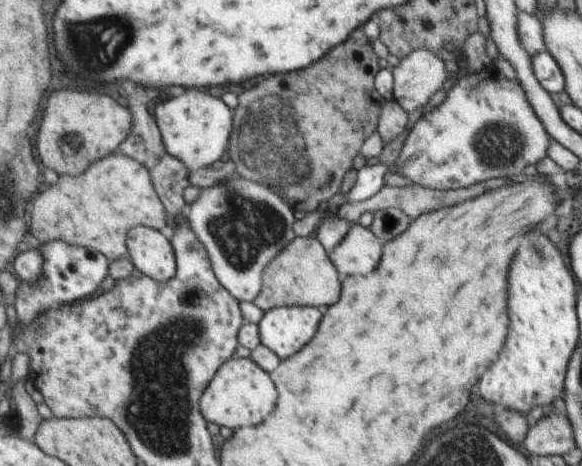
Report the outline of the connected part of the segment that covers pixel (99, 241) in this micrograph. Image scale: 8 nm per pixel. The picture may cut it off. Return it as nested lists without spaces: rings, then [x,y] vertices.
[[[124,155],[108,156],[98,160],[90,164],[86,171],[78,176],[60,176],[56,185],[45,186],[44,192],[40,192],[30,204],[32,208],[26,208],[28,230],[42,244],[63,240],[100,252],[109,262],[128,256],[126,238],[132,228],[142,226],[167,232],[168,214],[155,192],[148,170],[137,161]]]

